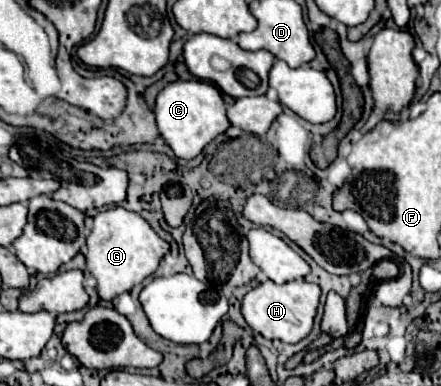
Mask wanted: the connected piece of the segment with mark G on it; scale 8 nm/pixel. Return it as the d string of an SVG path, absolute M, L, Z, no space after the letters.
M112 207L108 211L98 213L88 235L86 265L98 281L96 289L100 299L112 301L114 297L128 293L134 285L142 283L158 269L158 263L168 251L170 245L164 239L160 239L156 231L138 213L126 211L124 207Z

